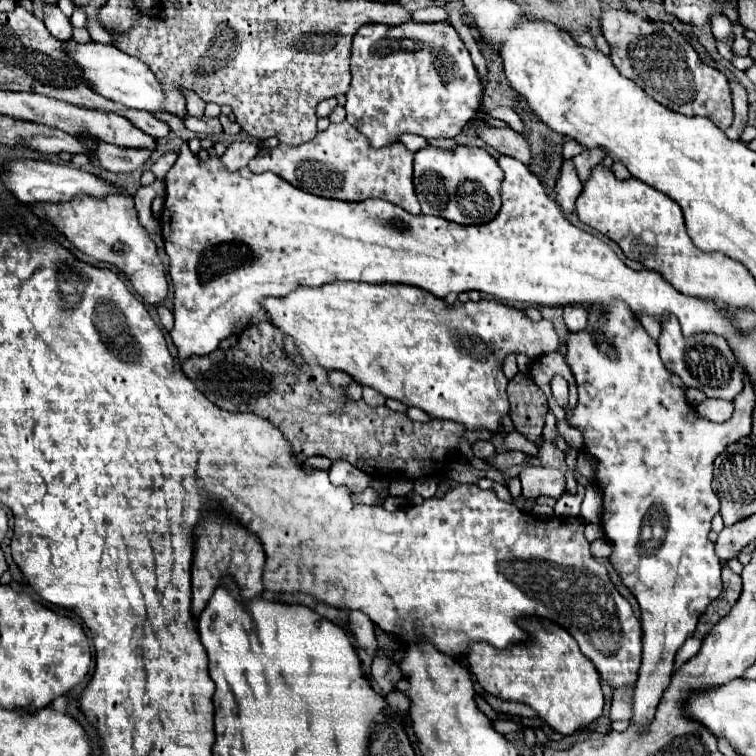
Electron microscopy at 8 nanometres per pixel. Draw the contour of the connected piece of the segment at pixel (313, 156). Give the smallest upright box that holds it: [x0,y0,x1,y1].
[249,122,421,214]

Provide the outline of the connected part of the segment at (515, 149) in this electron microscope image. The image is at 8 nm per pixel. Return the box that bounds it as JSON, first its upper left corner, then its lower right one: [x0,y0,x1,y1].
[477,126,533,166]

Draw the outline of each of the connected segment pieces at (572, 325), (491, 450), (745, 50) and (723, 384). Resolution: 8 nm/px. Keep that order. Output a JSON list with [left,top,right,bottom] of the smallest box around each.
[[565,306,587,334],[471,442,495,460],[733,24,751,56],[657,318,745,400]]

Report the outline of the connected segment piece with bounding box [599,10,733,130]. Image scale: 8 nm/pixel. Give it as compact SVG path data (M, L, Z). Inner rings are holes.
M605 10L599 24L605 40L611 46L611 60L623 76L633 80L651 98L675 112L685 116L707 116L721 130L729 128L733 120L733 104L727 76L703 64L693 46L669 22L649 20L633 10ZM687 88L693 92L679 94L679 90Z

